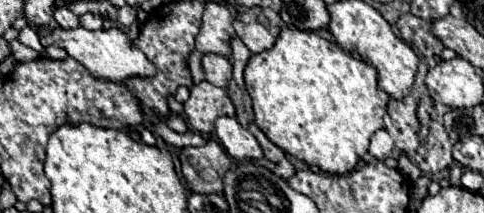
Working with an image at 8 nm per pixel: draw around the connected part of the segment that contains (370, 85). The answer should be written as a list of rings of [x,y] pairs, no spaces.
[[[283,29],[271,49],[249,59],[245,67],[245,85],[253,97],[255,123],[259,129],[289,155],[329,173],[353,171],[367,153],[371,135],[383,129],[383,117],[387,115],[377,93],[375,69],[315,31]]]

